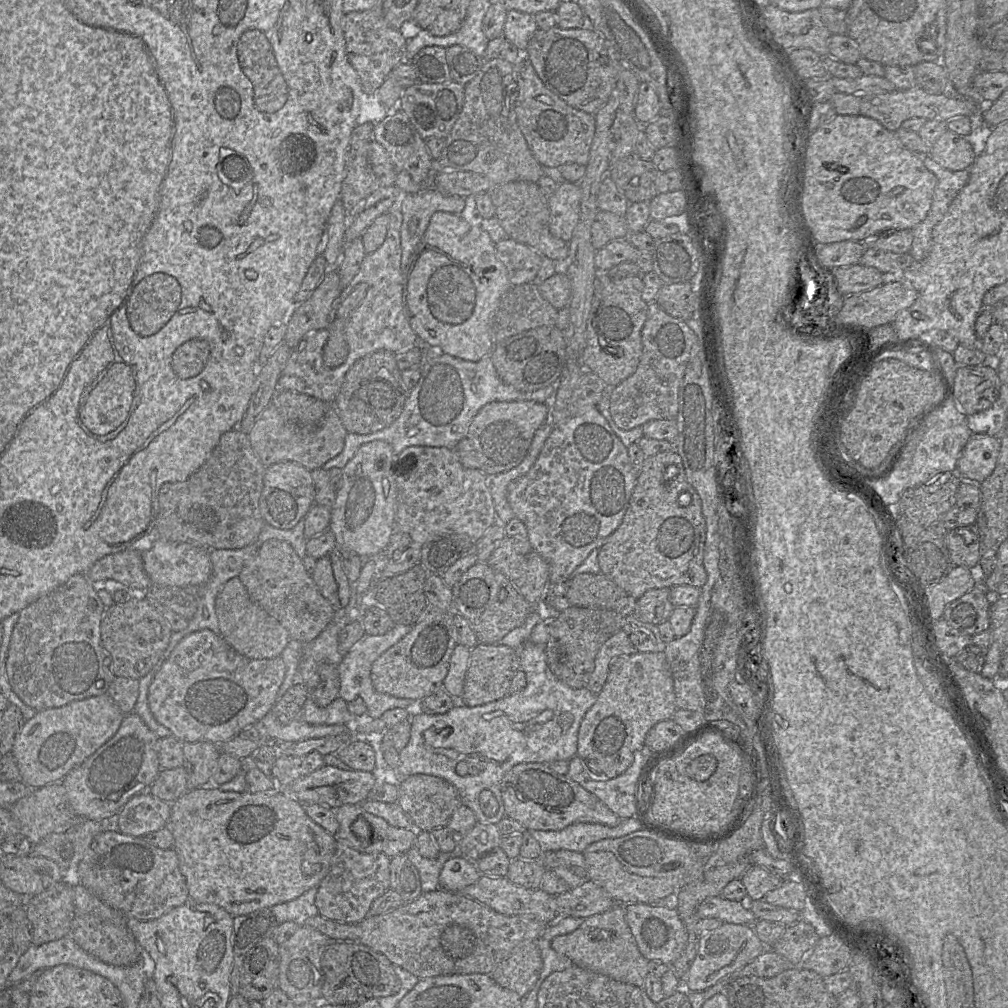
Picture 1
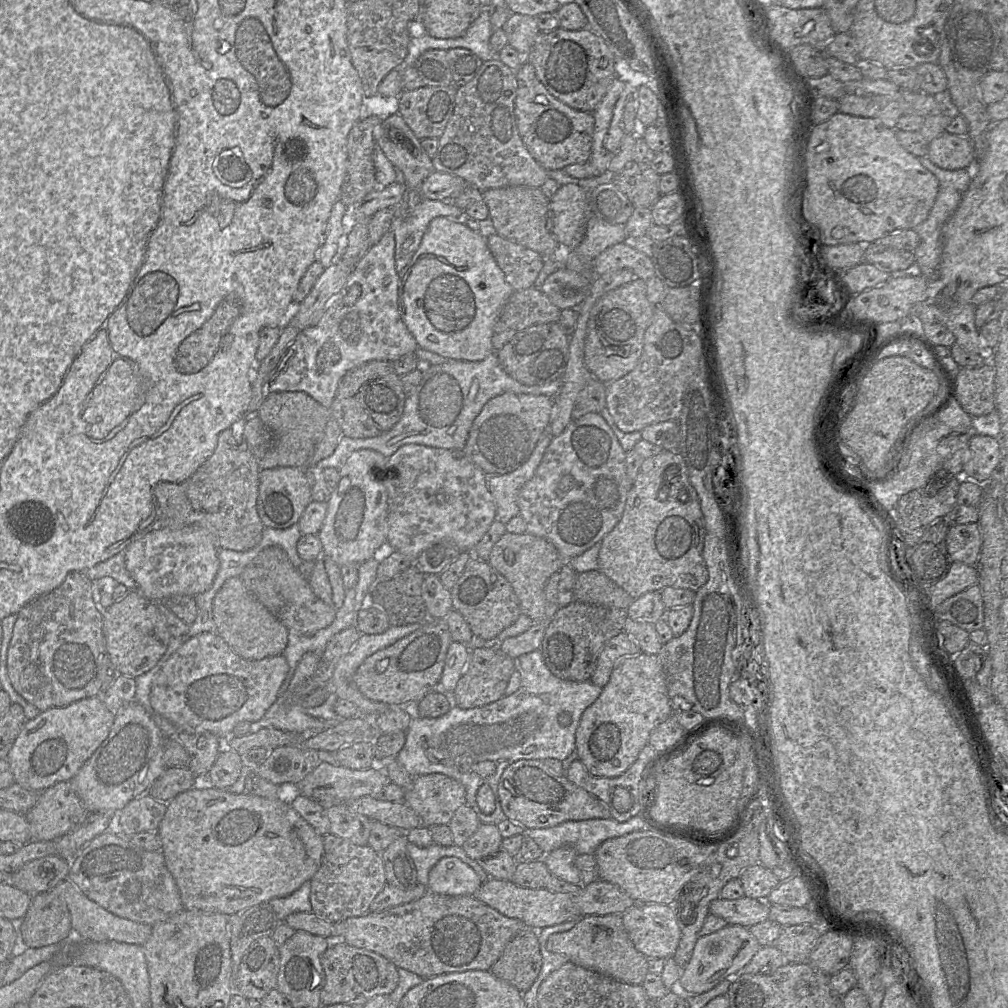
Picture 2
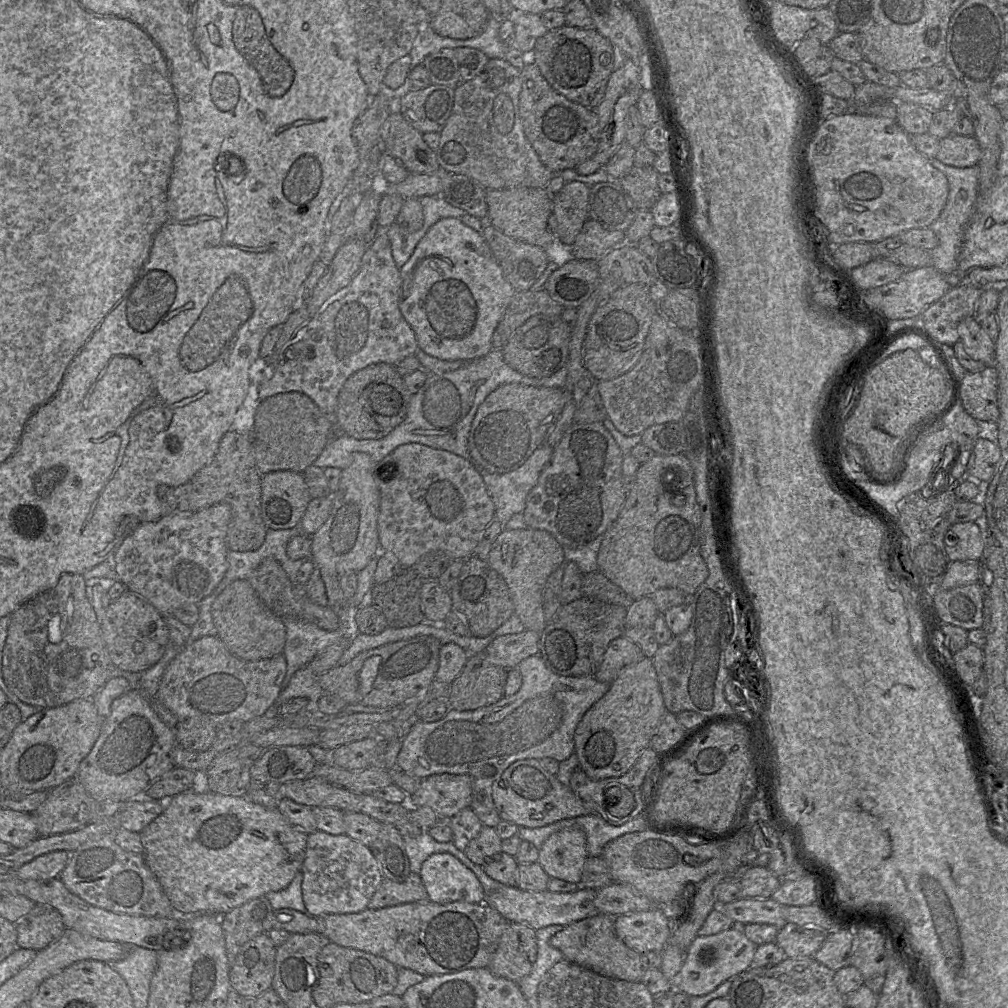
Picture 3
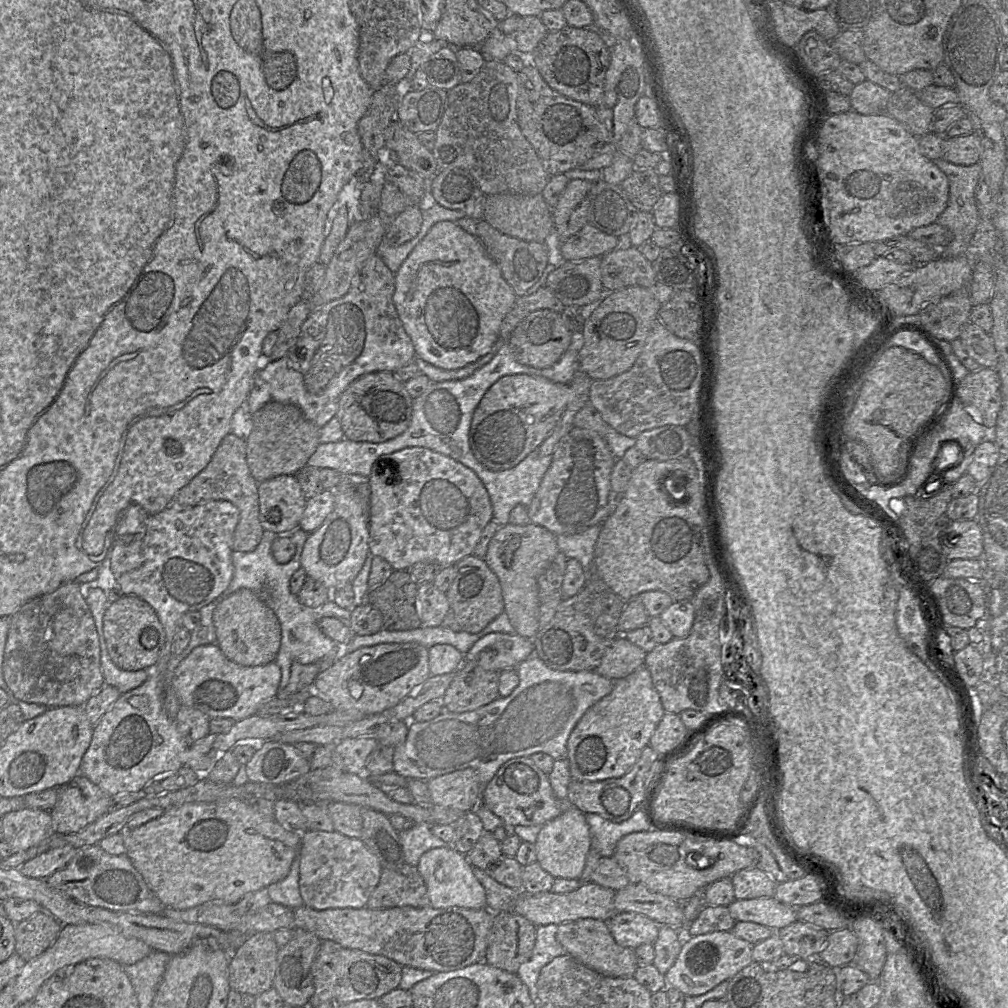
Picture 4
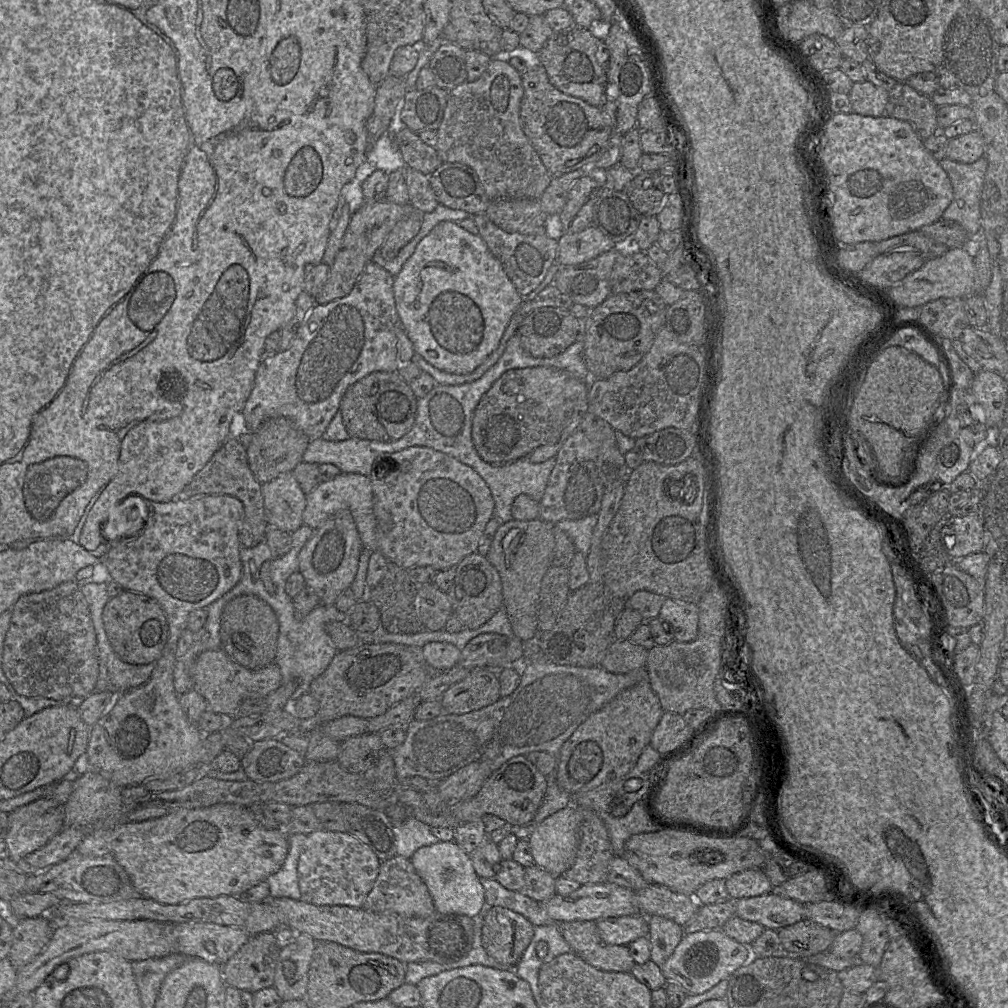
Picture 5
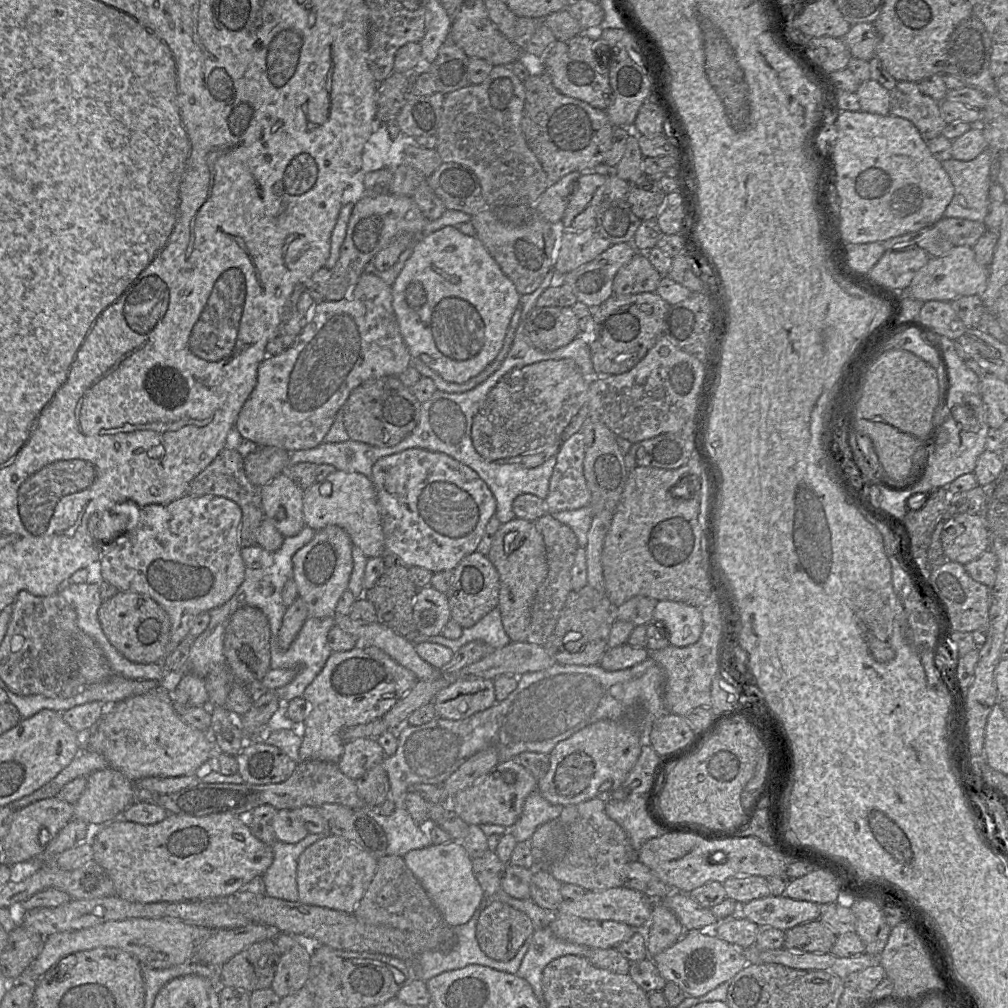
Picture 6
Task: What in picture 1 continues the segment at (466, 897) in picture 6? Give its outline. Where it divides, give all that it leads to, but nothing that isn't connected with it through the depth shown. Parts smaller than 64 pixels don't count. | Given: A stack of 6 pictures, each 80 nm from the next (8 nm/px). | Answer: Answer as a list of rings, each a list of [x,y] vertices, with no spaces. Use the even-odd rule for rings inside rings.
[[[456,854],[443,865],[439,875],[439,886],[447,891],[461,892],[465,887],[474,884],[481,875],[474,862]]]

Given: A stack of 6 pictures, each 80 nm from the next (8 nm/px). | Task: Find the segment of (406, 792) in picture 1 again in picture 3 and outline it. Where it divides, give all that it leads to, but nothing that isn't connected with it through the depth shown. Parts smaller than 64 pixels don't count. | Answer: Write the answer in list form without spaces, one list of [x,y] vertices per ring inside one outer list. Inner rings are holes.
[[[435,774],[420,779],[420,787],[409,797],[414,808],[429,807],[436,813],[452,818],[471,806],[473,779],[468,774]]]

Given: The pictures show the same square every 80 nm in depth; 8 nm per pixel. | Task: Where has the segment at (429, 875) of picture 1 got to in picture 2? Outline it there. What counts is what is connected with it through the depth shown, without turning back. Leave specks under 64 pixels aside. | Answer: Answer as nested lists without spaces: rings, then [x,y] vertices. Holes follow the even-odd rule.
[[[408,842],[407,849],[416,866],[417,880],[425,886],[428,885],[430,870],[443,857],[457,857],[461,859],[475,870],[482,883],[490,878],[483,869],[481,861],[471,859],[462,847],[456,845],[441,846],[436,843],[432,843],[428,847],[419,847]]]

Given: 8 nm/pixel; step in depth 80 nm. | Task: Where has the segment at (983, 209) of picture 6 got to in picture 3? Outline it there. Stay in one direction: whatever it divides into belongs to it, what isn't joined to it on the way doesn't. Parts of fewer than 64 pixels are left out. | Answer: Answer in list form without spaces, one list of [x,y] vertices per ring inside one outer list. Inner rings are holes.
[[[936,158],[929,160],[935,168],[940,170],[947,177],[949,182],[947,203],[938,219],[930,226],[938,237],[938,245],[930,251],[930,265],[934,266],[945,275],[955,275],[966,229],[976,208],[979,194],[980,170],[978,165],[959,168],[946,165]]]

